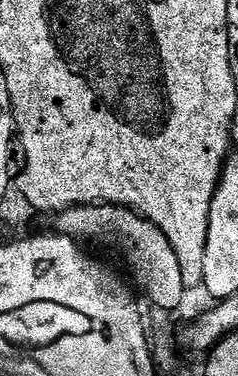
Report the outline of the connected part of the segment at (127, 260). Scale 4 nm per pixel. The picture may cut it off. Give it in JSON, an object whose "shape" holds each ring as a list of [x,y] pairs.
{"shape":[[[94,203],[67,207],[59,212],[55,219],[55,230],[59,234],[84,245],[97,243],[100,247],[109,247],[110,250],[117,251],[124,258],[124,263],[132,274],[131,282],[138,288],[139,294],[162,301],[166,305],[183,301],[186,277],[182,273],[174,249],[166,241],[165,234],[140,212],[130,207],[117,207],[115,203]]]}

